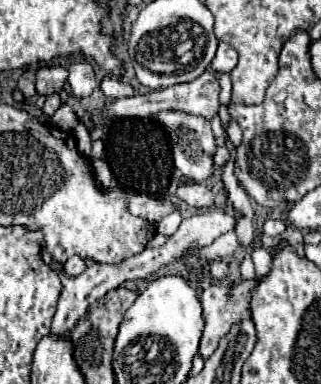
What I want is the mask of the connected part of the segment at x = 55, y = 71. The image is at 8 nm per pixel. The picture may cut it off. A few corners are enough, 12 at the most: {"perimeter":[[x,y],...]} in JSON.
{"perimeter":[[40,66],[36,92],[60,92],[68,70],[64,66]]}

